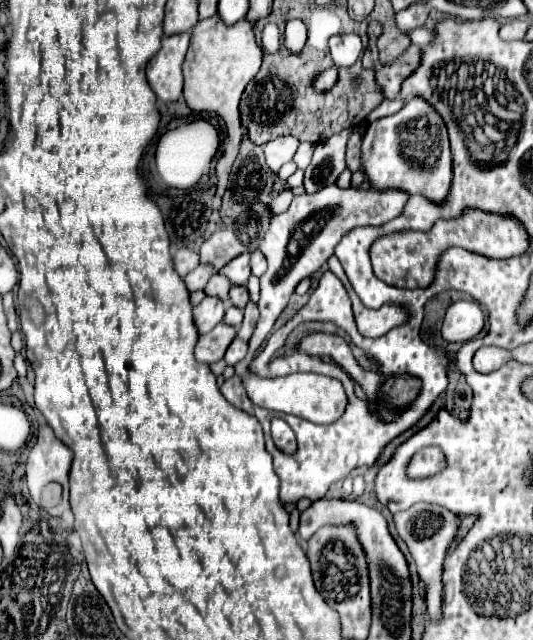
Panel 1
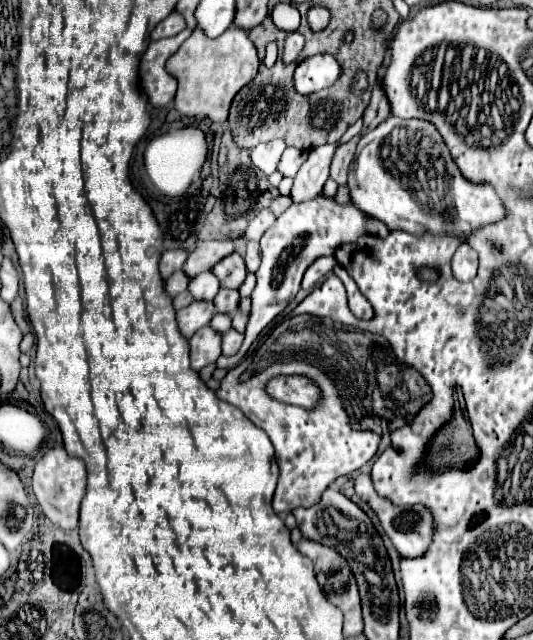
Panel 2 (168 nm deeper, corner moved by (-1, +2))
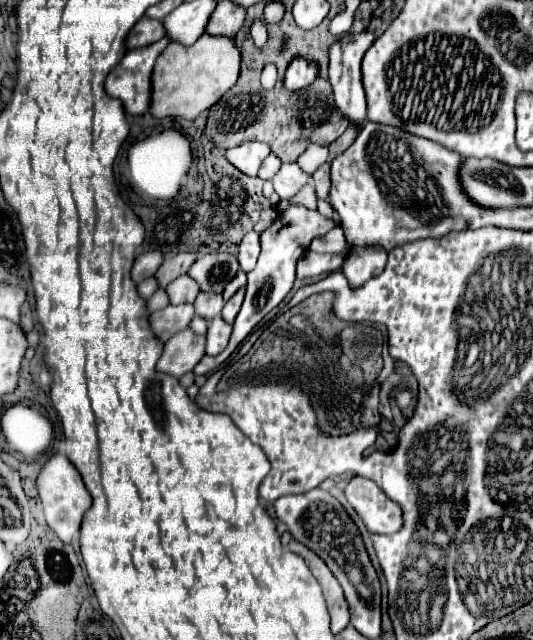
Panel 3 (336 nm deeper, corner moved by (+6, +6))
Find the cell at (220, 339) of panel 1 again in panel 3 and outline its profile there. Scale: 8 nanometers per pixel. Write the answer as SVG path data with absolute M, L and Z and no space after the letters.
M187 328L181 330L179 334L173 334L165 342L163 354L157 360L155 370L181 378L183 374L191 372L203 356L205 356L205 336L197 336Z

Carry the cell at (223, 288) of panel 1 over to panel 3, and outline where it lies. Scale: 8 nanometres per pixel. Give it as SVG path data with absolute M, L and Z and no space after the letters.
M187 274L175 278L167 288L165 288L169 302L171 304L185 304L185 302L193 302L195 296L199 294L199 286L193 278L189 278Z

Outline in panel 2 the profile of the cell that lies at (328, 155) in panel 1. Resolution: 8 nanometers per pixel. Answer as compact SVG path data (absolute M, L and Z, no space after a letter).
M334 142L334 144L324 144L310 150L308 160L302 164L298 174L294 176L294 188L292 188L294 202L314 198L316 194L322 192L322 186L330 176L330 162L338 146L340 142Z

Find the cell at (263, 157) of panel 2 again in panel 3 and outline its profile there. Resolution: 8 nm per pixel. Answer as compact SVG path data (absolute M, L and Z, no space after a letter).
M245 142L237 148L231 148L225 152L225 158L243 174L247 176L257 176L257 170L261 166L261 162L265 160L265 156L271 150L267 148L267 144L261 142Z

